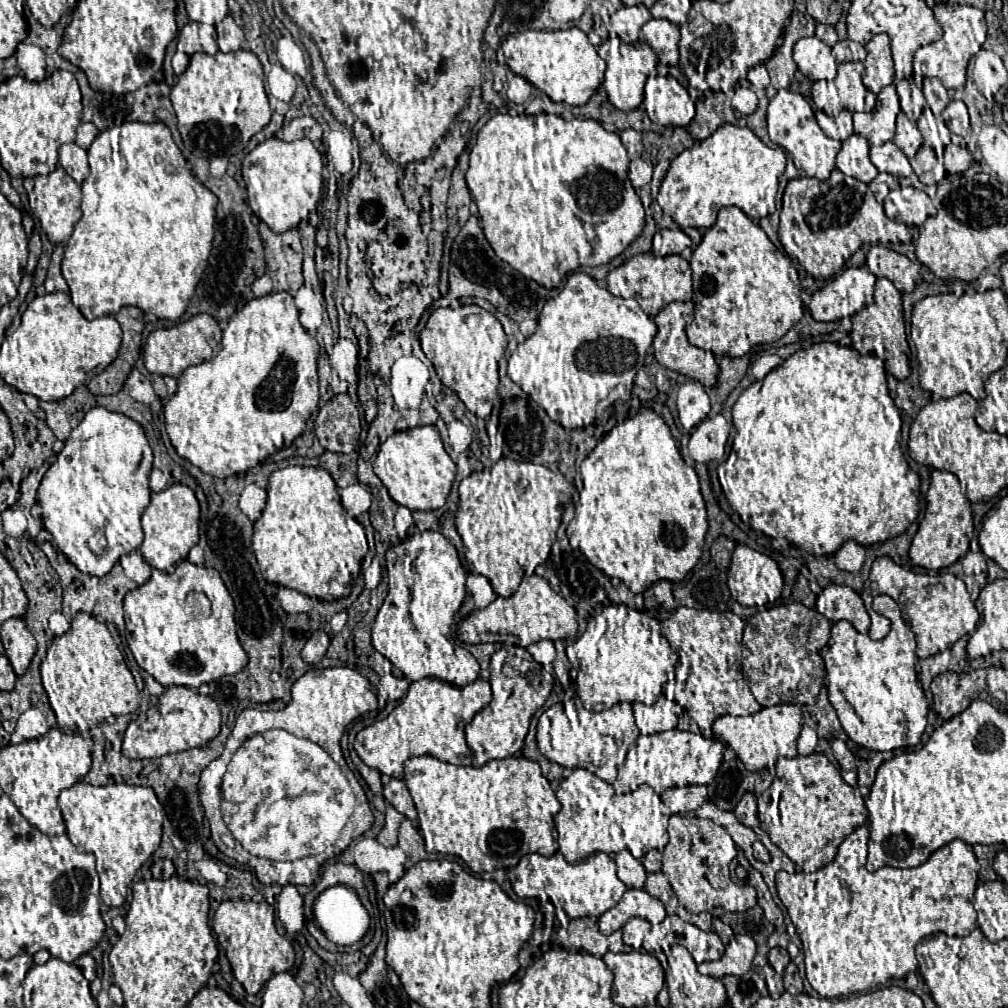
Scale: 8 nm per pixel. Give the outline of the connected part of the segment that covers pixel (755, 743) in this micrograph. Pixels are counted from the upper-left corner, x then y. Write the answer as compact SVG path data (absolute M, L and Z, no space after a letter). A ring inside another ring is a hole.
M778 704L770 708L762 708L756 714L750 716L720 716L712 724L714 736L718 736L728 748L736 752L736 756L744 762L744 766L752 772L774 768L776 760L780 756L794 758L796 752L796 740L802 730L802 712L796 704Z

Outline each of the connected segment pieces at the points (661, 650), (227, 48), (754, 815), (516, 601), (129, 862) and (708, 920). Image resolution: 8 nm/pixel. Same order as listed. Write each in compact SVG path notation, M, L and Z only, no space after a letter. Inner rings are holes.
M626 604L606 606L602 614L590 619L586 632L566 648L570 664L578 670L578 696L584 702L584 708L602 712L612 708L618 702L644 702L646 706L654 704L662 694L662 686L668 682L668 674L674 674L678 654L670 648L668 640L660 634L660 622L652 618L645 610L634 610Z
M226 16L220 24L216 24L216 32L218 32L218 48L222 52L236 52L242 48L244 32L232 20L232 16Z
M744 794L742 800L738 802L736 810L734 810L736 818L744 824L744 826L750 826L750 828L756 828L760 822L758 822L758 810L757 800L754 794Z
M532 574L530 578L524 578L520 588L510 598L496 598L490 606L472 612L462 624L460 624L460 640L464 644L482 644L482 642L500 642L500 644L516 644L516 646L530 646L540 640L560 640L576 636L578 622L576 622L576 610L560 596L556 594L550 584L540 578L538 574Z
M78 782L60 792L58 804L72 844L78 850L92 852L96 856L102 902L109 907L119 907L126 898L128 884L140 866L160 846L162 822L166 815L152 788L128 786L130 784L124 782L106 785L109 784L90 786Z
M702 912L702 914L690 914L688 916L688 922L692 922L694 926L698 926L698 928L702 928L702 930L710 930L710 926L712 926L712 916L708 914L708 912Z

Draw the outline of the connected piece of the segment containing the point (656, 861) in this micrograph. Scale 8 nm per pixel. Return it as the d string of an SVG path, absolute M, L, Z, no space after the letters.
M650 850L650 852L644 856L642 864L644 864L644 868L646 868L648 872L658 872L658 870L660 870L660 860L662 860L660 852L658 852L658 850Z

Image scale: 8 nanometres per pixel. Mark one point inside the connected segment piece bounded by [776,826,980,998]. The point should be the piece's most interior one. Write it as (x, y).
(859, 929)

